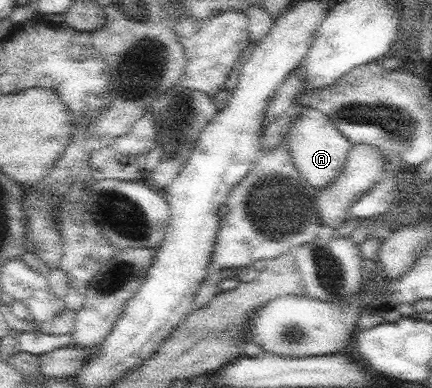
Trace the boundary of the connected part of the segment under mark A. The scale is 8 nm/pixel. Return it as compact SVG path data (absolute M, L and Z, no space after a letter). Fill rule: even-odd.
M308 108L302 112L302 115L294 121L294 127L290 127L285 139L290 148L290 156L294 160L294 166L298 168L302 178L318 190L332 187L332 183L342 175L353 147L325 113L315 108Z

